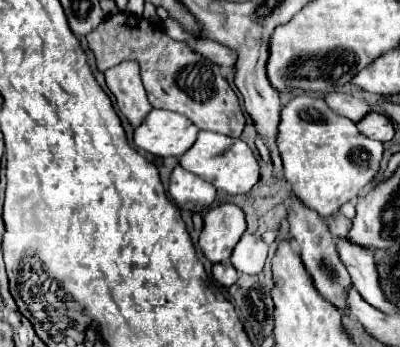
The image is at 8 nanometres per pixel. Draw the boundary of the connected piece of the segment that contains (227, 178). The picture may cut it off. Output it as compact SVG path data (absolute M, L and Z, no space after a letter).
M199 131L195 145L181 157L181 167L209 181L217 189L227 191L229 195L249 193L251 187L259 181L259 163L253 151L249 149L249 145L241 139L227 137L213 131Z

